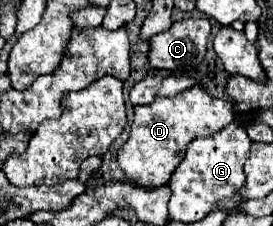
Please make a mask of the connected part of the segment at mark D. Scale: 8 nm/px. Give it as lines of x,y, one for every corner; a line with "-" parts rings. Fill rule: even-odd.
194,85
174,97
158,97
158,101
134,107
128,141
118,149
118,163
128,177
144,187
160,187
170,181
178,161
186,155
186,145
198,135
212,135
234,119
234,105
224,99
210,97
202,87

